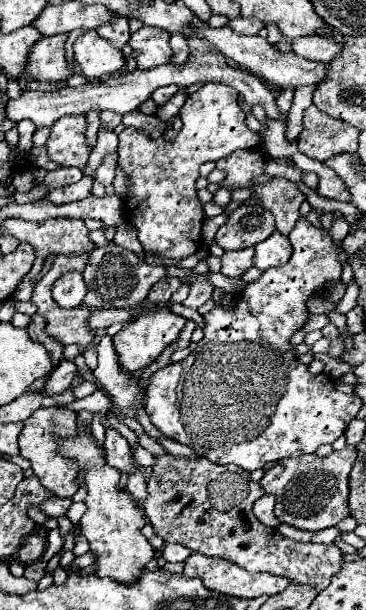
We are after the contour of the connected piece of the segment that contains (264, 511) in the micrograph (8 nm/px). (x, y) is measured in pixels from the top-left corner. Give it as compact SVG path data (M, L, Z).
M263 495L261 499L255 501L255 505L253 505L253 515L255 515L263 525L277 527L277 525L281 525L281 521L275 517L273 507L275 507L275 497Z

